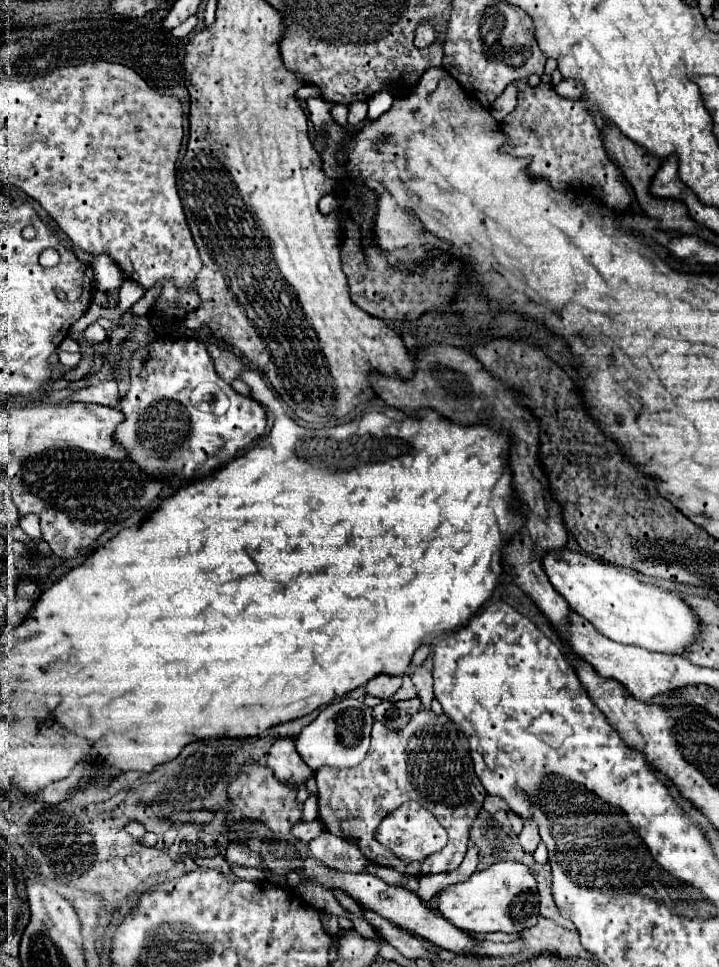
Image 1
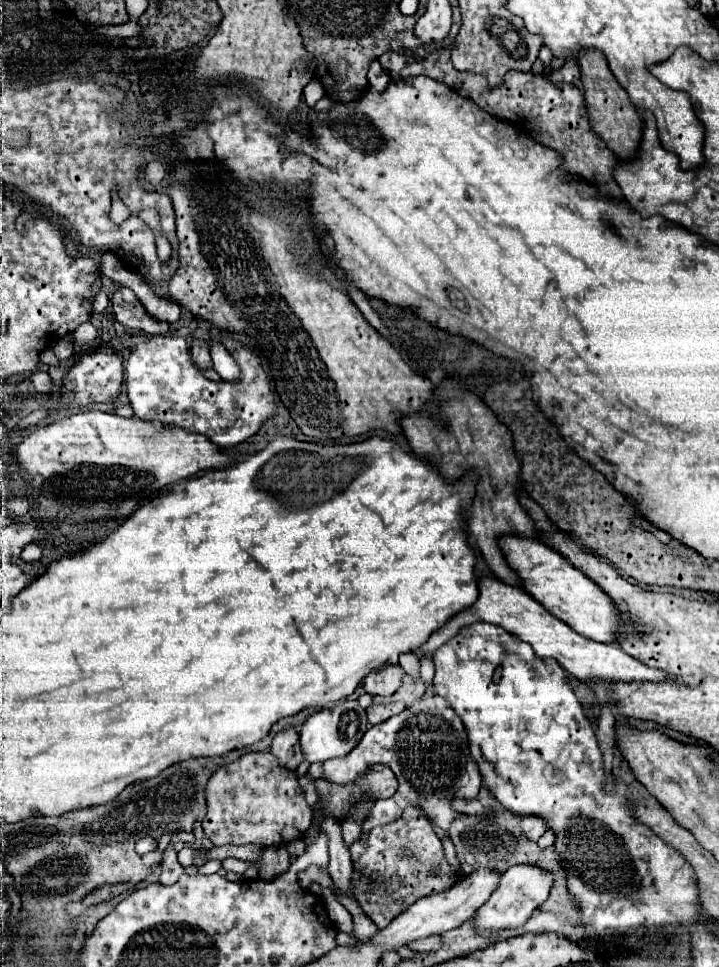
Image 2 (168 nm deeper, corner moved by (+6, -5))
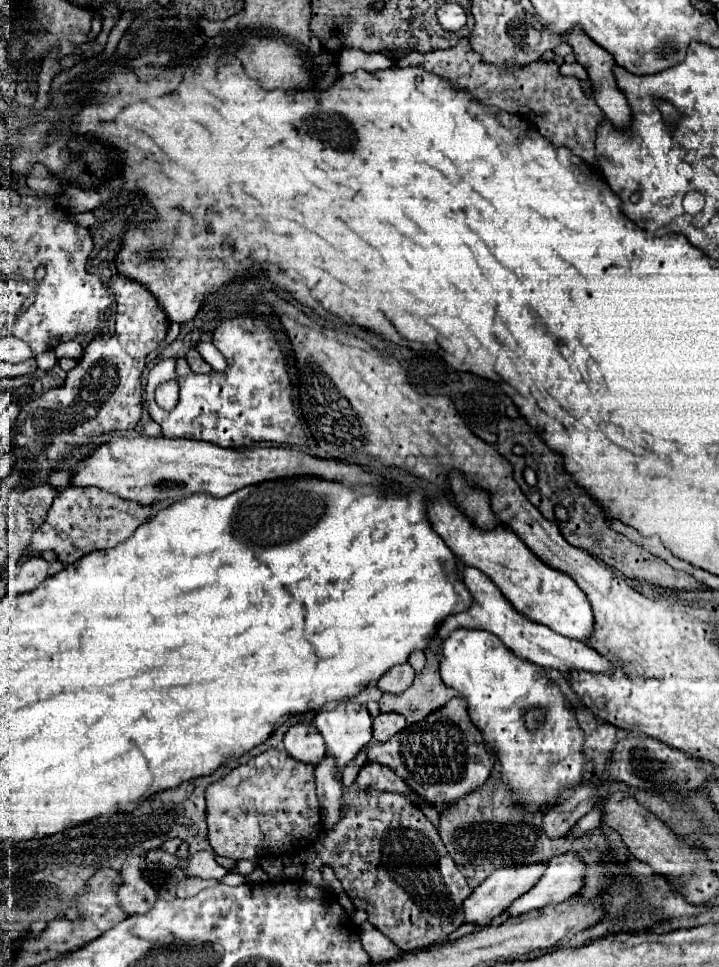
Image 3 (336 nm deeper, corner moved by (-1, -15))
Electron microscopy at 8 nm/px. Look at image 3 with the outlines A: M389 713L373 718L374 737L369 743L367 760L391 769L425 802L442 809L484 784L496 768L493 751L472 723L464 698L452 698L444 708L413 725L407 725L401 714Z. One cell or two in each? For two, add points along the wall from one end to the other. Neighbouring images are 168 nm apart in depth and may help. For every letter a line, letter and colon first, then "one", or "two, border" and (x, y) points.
A: two, border (407, 725), (386, 741), (373, 742)

